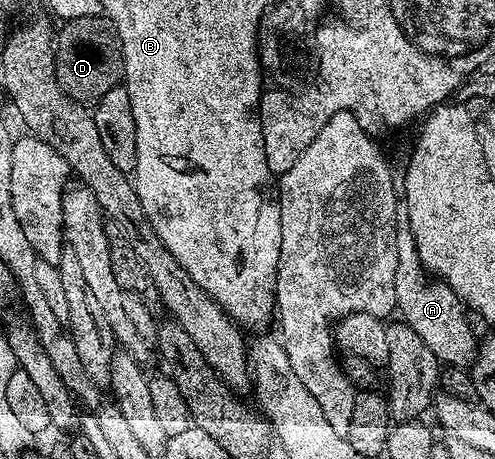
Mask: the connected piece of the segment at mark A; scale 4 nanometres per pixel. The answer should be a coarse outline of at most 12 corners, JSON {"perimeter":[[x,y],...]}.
{"perimeter":[[396,222],[396,311],[445,366],[477,357],[467,308]]}

